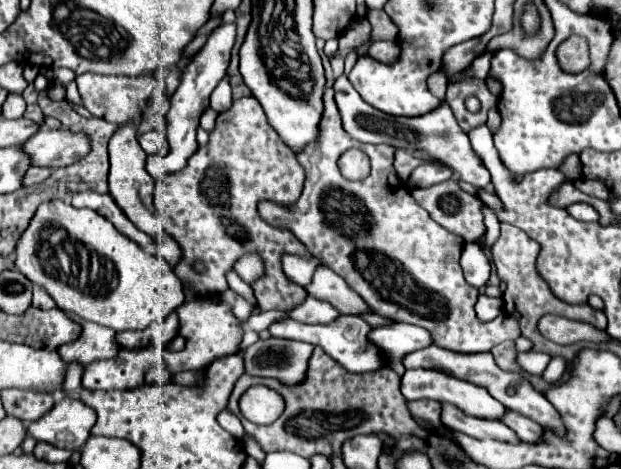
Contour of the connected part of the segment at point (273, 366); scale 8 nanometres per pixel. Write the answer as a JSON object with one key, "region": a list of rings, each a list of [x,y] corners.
{"region":[[[267,338],[249,346],[245,356],[245,372],[253,376],[279,378],[285,384],[297,384],[307,372],[307,360],[313,346],[307,342]]]}

